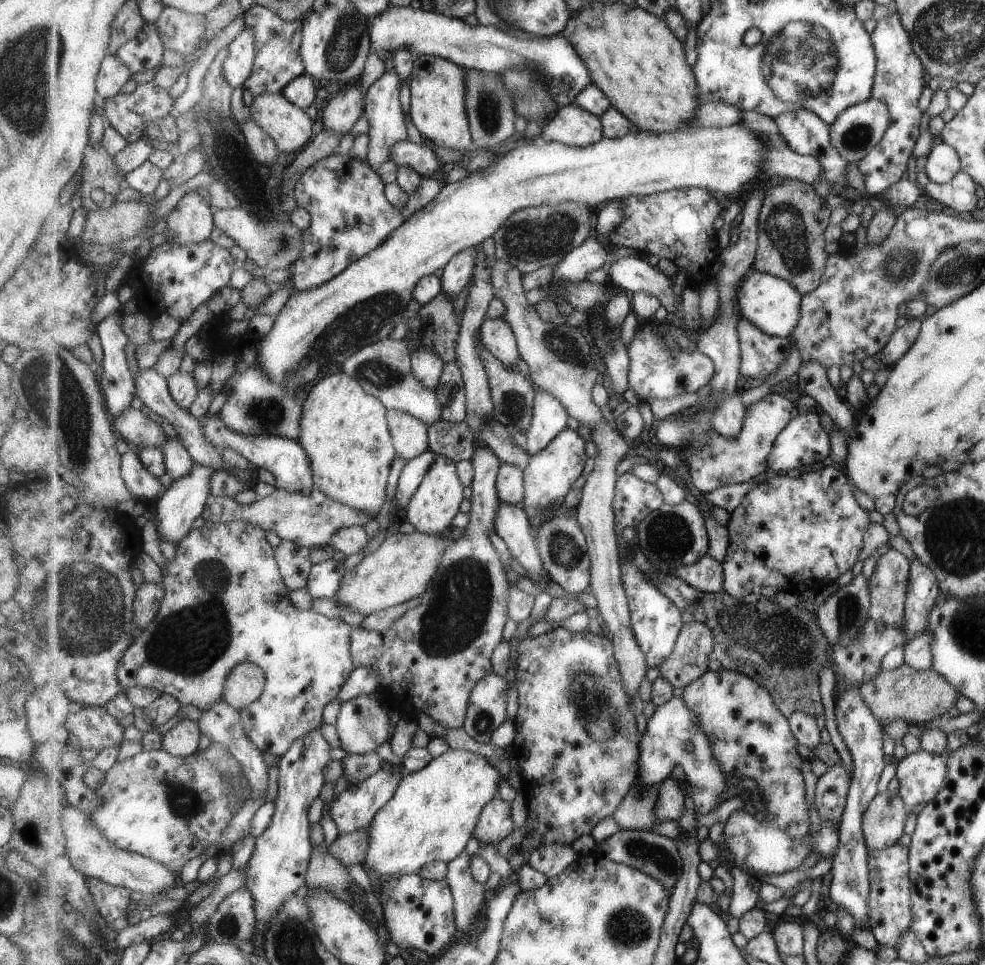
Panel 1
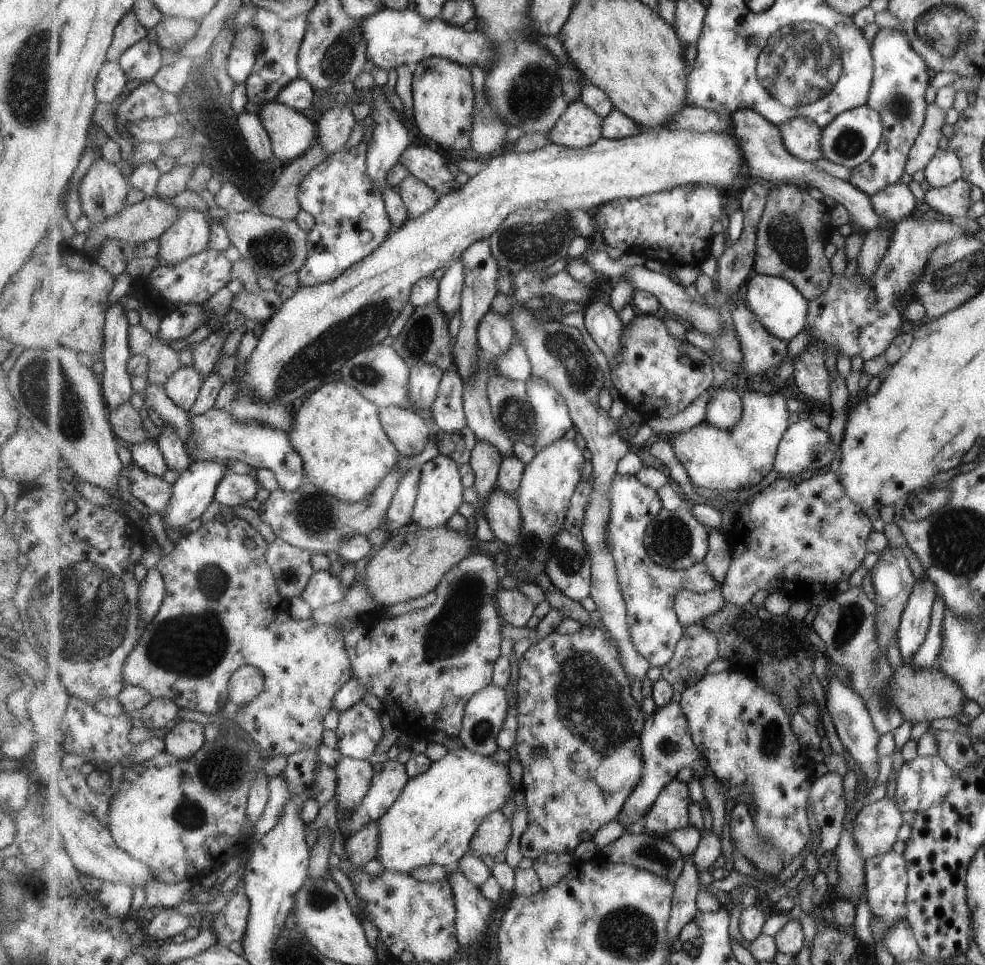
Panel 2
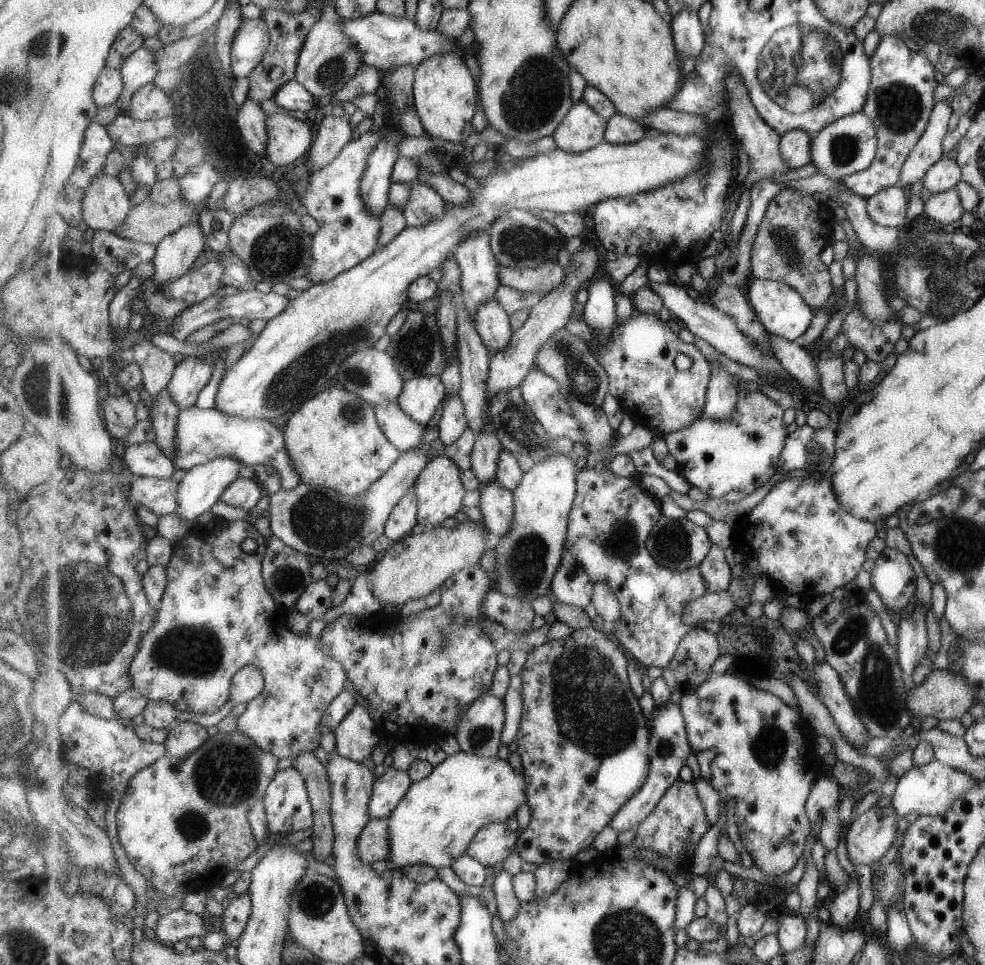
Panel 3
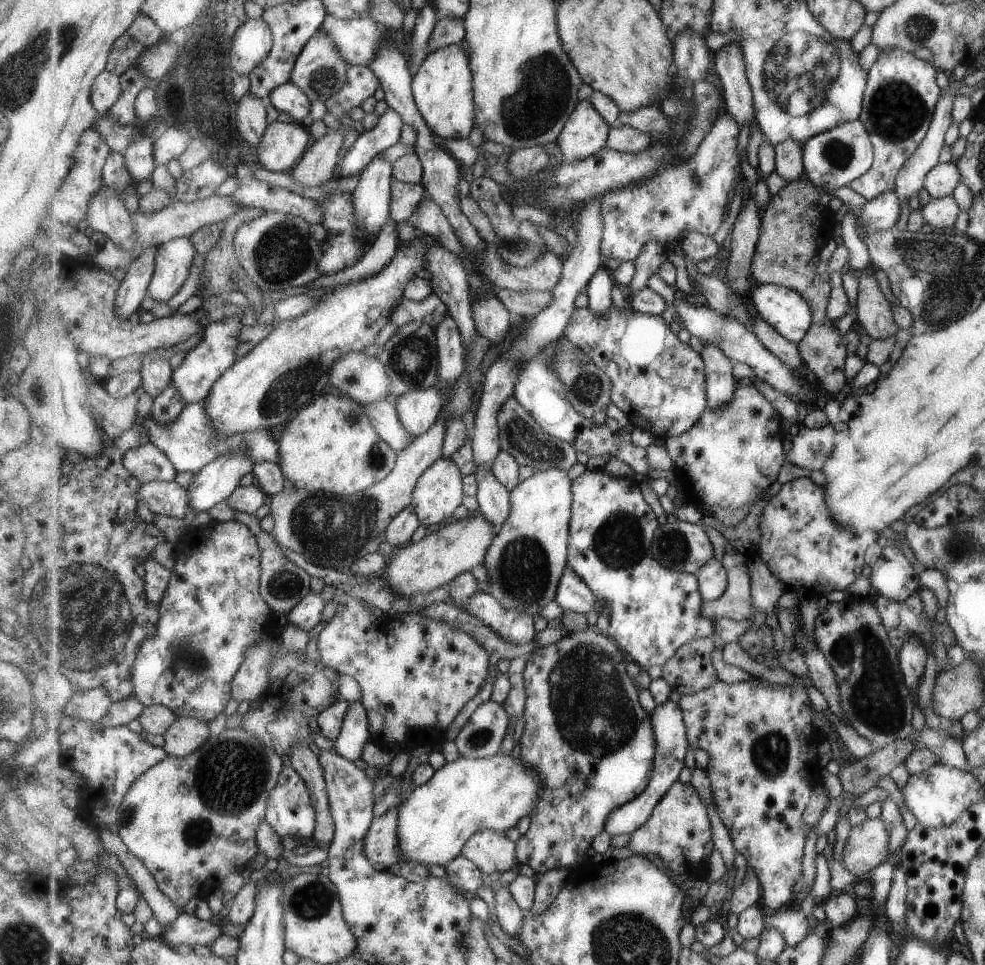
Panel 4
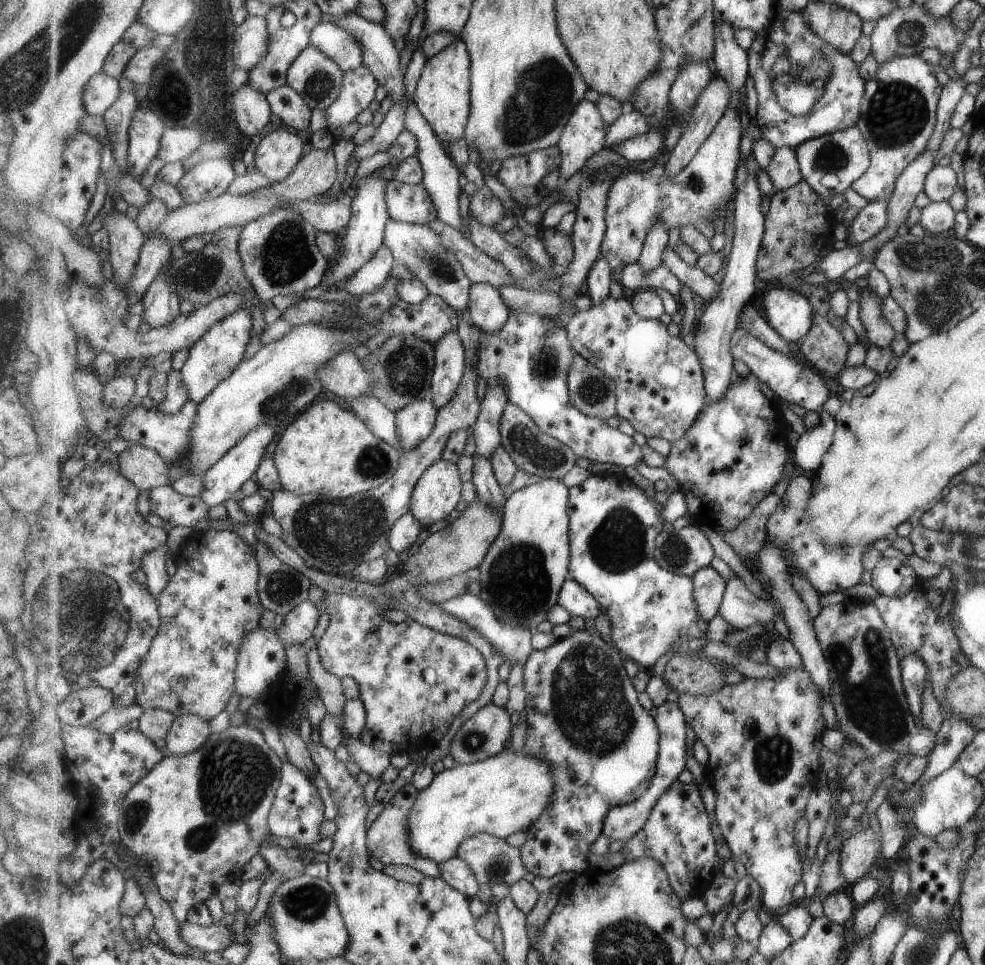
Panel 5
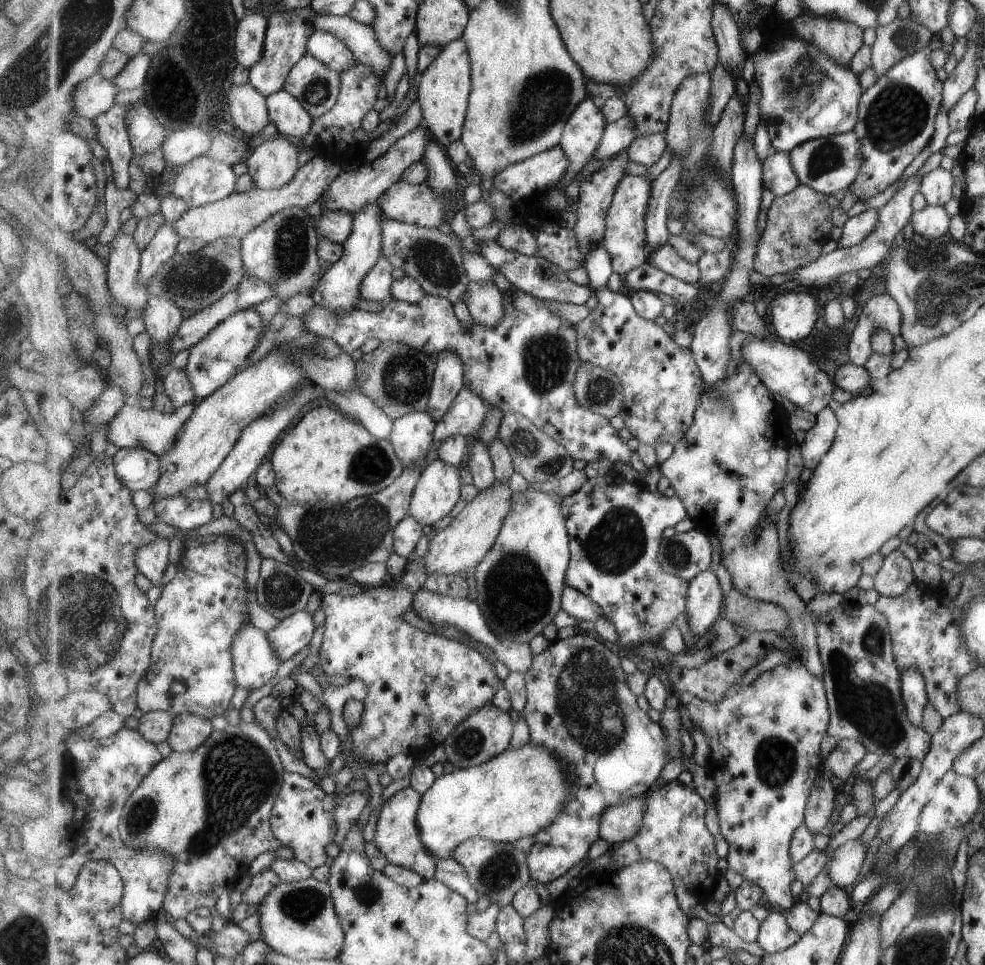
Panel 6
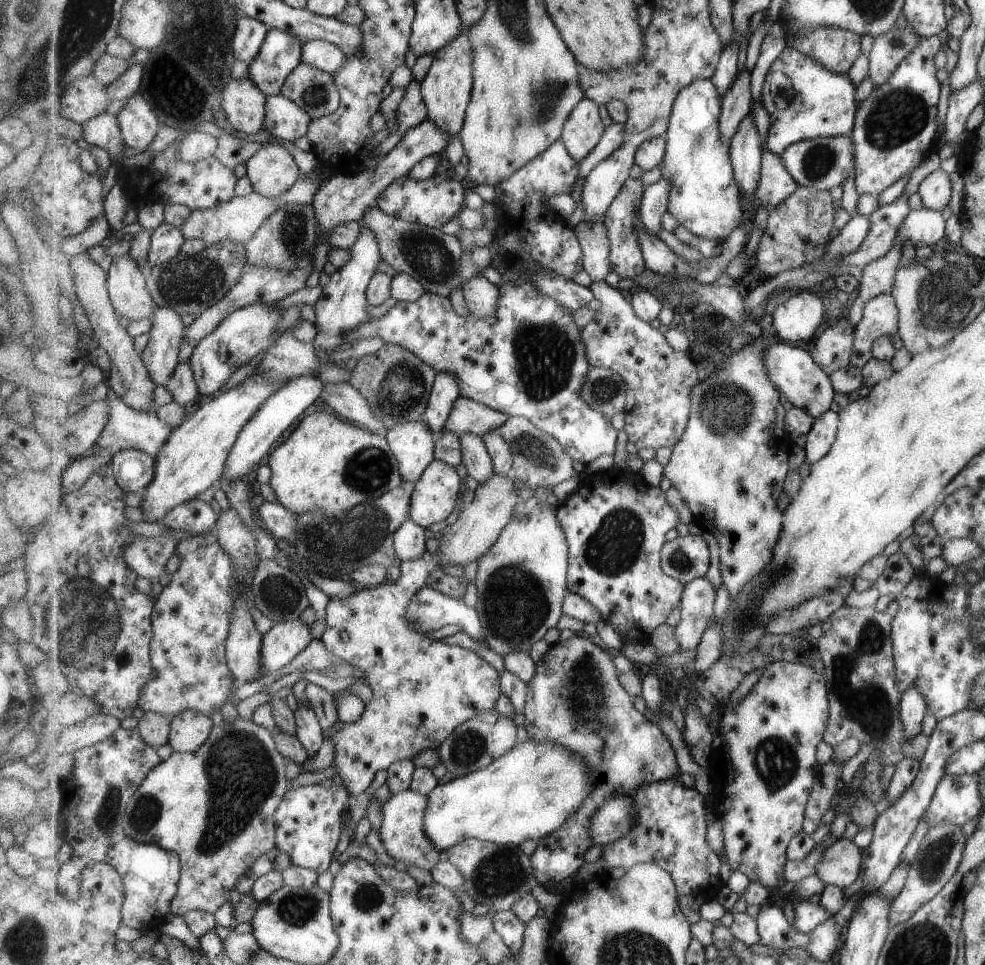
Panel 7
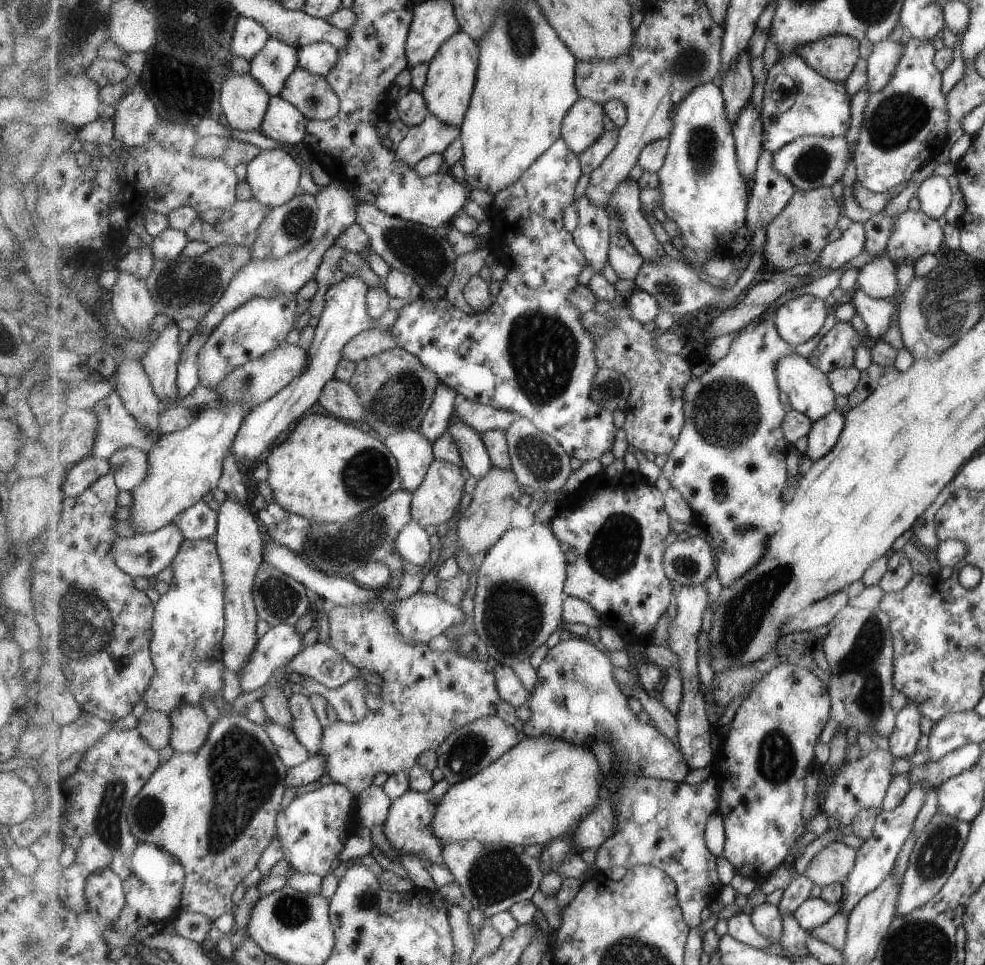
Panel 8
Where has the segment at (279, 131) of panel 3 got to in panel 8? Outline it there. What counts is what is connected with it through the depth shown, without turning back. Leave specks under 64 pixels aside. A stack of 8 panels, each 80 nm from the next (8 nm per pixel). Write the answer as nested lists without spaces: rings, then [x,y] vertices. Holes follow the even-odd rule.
[[[283,148],[262,149],[261,154],[247,164],[245,181],[253,198],[274,209],[297,195],[303,174],[299,162]]]

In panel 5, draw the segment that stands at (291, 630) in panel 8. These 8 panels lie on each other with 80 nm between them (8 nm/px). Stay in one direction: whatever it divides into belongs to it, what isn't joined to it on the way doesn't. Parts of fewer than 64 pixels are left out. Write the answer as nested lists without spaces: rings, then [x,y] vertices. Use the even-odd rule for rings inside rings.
[[[310,599],[299,604],[290,614],[286,615],[283,628],[279,632],[280,642],[284,646],[299,646],[305,644],[311,636],[313,630],[317,628],[317,620],[321,618],[317,604],[313,604]]]

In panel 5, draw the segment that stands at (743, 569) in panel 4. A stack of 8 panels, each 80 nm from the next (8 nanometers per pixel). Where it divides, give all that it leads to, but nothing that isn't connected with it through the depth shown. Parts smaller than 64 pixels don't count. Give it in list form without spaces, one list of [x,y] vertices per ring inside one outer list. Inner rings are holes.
[[[735,574],[728,580],[719,614],[735,630],[751,628],[755,624],[764,626],[782,616],[773,602],[755,596],[749,591],[747,584]]]

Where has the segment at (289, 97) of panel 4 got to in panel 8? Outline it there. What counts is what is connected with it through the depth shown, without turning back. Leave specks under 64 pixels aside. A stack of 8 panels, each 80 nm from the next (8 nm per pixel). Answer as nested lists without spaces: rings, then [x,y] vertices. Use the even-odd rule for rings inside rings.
[[[272,97],[260,131],[285,145],[299,144],[307,134],[308,119],[283,97]]]

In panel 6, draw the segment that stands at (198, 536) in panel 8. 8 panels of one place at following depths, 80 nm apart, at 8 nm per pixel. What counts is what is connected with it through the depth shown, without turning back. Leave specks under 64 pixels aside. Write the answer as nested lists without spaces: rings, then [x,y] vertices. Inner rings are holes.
[[[180,495],[154,500],[153,509],[158,520],[193,534],[214,520],[211,504],[208,499],[189,500]]]

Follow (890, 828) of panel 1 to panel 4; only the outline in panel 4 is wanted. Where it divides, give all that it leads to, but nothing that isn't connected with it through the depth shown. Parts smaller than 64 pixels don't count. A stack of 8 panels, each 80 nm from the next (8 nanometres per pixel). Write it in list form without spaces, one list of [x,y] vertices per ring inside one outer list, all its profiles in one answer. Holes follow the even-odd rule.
[[[865,818],[861,824],[852,827],[851,835],[844,849],[845,867],[858,878],[864,878],[871,868],[887,858],[889,832],[881,818]]]

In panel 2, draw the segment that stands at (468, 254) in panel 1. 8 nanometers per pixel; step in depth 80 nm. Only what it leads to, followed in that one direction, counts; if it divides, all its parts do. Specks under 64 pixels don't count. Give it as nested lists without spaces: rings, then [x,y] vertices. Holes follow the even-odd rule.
[[[457,258],[457,261],[454,261],[447,268],[440,280],[440,294],[436,302],[445,312],[447,320],[451,322],[453,316],[460,312],[462,306],[465,288],[465,262],[463,262],[463,258]]]

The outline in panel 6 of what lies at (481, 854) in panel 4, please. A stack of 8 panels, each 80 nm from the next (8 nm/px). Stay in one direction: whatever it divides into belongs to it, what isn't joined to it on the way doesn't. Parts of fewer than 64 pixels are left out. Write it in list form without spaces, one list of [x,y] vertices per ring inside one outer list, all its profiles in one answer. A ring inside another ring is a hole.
[[[480,837],[471,838],[457,848],[452,858],[455,858],[459,864],[467,866],[480,896],[487,894],[491,903],[497,902],[497,904],[501,904],[501,907],[512,904],[517,890],[525,888],[532,879],[527,853],[515,848],[509,842],[494,842]]]

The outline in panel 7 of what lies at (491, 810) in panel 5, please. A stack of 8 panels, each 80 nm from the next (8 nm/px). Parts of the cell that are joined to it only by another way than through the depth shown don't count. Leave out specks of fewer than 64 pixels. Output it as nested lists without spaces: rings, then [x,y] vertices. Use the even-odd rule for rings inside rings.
[[[527,740],[489,766],[440,784],[429,795],[425,834],[443,855],[468,839],[518,845],[561,828],[593,792],[589,766],[569,748]]]

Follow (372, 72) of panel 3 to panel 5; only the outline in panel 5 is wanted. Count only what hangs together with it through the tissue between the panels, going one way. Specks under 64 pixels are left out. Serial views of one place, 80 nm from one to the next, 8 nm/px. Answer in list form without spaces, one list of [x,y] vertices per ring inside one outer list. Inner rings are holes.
[[[366,65],[347,71],[342,92],[324,112],[329,133],[356,122],[357,116],[369,109],[369,104],[375,100],[375,90],[379,86]]]

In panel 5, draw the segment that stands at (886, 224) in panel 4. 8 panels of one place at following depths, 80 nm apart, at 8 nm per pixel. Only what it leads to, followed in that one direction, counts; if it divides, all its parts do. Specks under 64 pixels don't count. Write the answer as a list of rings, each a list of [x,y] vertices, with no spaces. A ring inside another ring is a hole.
[[[870,201],[848,226],[848,240],[854,244],[865,242],[875,232],[879,232],[887,220],[887,201]]]

